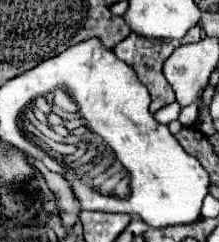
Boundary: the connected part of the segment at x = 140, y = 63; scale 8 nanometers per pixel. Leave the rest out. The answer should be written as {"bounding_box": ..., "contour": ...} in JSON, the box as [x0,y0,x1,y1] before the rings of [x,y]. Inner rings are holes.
{"bounding_box":[114,26,202,112],"contour":[[[194,26],[194,28],[190,28],[188,34],[186,34],[184,38],[180,38],[180,40],[148,40],[148,38],[142,38],[142,36],[138,36],[136,32],[132,32],[132,34],[128,36],[128,40],[122,40],[122,42],[114,48],[114,54],[116,54],[122,62],[126,62],[126,64],[136,72],[138,80],[148,88],[150,98],[152,98],[152,102],[150,102],[150,112],[156,112],[158,108],[174,102],[174,90],[170,88],[168,80],[166,80],[164,74],[162,74],[162,64],[164,64],[164,60],[166,60],[178,46],[188,44],[188,42],[198,42],[198,40],[200,40],[200,32],[202,32],[200,26]]]}

